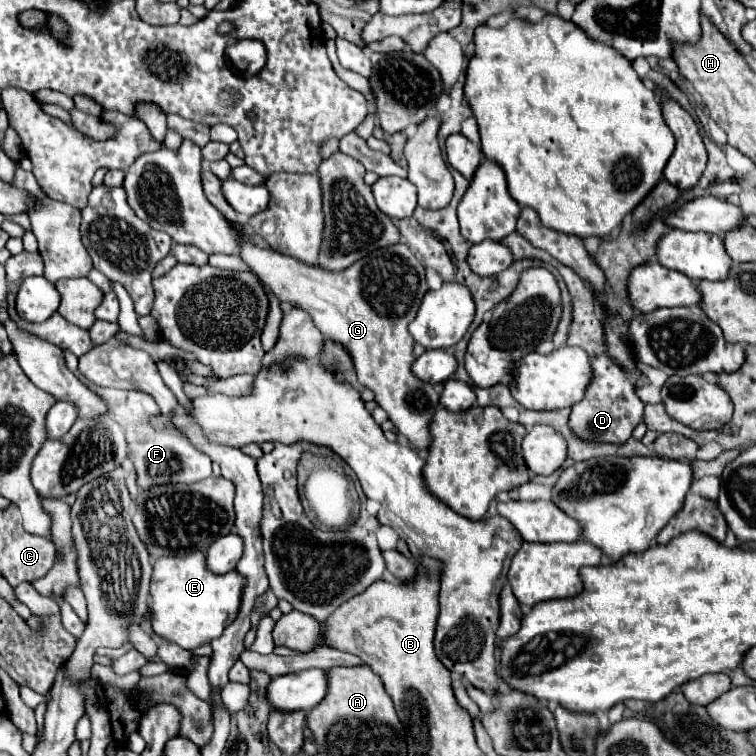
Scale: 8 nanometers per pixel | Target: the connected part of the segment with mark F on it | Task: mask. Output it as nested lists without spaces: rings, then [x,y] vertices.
[[[102,387],[92,389],[110,405],[114,419],[122,425],[130,445],[130,459],[138,471],[138,483],[142,489],[148,489],[156,483],[194,483],[212,475],[212,459],[206,453],[196,451],[196,447],[176,431],[158,433],[148,425],[148,417],[160,413],[158,405],[154,403],[154,399],[150,399],[150,395],[146,395],[144,391],[122,391]]]

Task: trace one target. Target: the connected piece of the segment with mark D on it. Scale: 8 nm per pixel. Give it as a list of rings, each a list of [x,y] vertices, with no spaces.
[[[606,353],[592,359],[592,381],[584,391],[584,399],[572,405],[568,425],[572,433],[590,443],[614,443],[622,445],[630,439],[634,427],[642,421],[644,403],[634,393],[634,385],[624,377],[620,365],[616,365]]]

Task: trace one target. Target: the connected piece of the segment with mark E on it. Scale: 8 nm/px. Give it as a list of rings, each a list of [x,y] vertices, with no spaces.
[[[200,551],[188,557],[160,557],[154,563],[150,581],[150,623],[156,637],[176,643],[182,649],[196,649],[210,643],[238,615],[242,585],[244,579],[236,571],[226,575],[210,573],[204,567]]]

